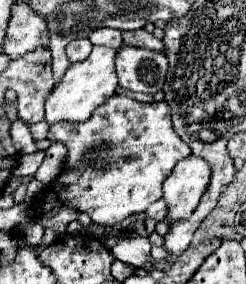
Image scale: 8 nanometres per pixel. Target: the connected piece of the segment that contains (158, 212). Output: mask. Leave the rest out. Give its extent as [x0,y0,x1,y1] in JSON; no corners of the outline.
[147,198,169,222]

